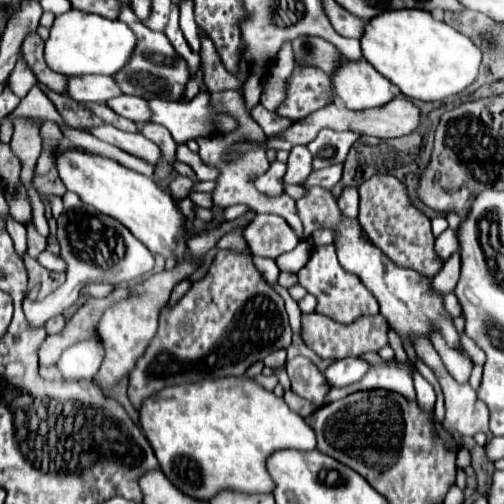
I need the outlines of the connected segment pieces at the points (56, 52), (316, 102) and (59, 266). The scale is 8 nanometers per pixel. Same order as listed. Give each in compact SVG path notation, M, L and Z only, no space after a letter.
M70 8L68 12L56 16L50 28L50 36L46 40L44 60L54 72L64 76L74 76L74 74L112 76L126 66L134 48L136 48L136 36L124 22L120 20L112 22L104 16Z
M294 68L290 80L286 80L286 100L276 108L278 116L290 120L302 120L314 110L332 104L332 80L318 68Z
M42 252L42 256L38 256L38 262L48 268L48 270L54 270L54 272L64 272L64 262L60 260L60 256L56 254L50 254L50 252Z

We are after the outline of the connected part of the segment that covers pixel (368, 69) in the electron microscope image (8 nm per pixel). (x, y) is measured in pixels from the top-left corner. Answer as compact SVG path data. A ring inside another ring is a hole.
M342 58L342 68L334 72L334 92L350 110L384 106L396 96L390 80L378 74L366 60Z

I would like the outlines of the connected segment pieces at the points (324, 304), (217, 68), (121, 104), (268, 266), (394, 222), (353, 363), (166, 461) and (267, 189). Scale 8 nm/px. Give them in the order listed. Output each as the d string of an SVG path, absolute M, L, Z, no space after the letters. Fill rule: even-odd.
M334 246L314 248L308 264L298 272L298 284L316 296L316 300L318 300L316 312L324 314L336 322L352 324L360 316L378 314L378 302L374 300L374 294L362 284L362 280L358 280L358 276L354 276L352 272L346 272L338 264Z
M200 34L200 40L202 40L200 58L202 58L202 70L204 70L204 84L208 86L208 90L210 92L238 90L240 80L222 68L222 62L218 62L220 58L216 56L212 40L208 36L202 36L202 34Z
M116 96L114 100L106 102L106 106L110 110L114 110L118 116L124 116L132 122L148 122L150 120L150 110L148 110L148 104L146 100L140 100L138 96Z
M254 256L254 266L256 266L256 268L262 272L262 276L264 276L264 278L266 278L270 284L276 284L280 270L278 270L278 266L276 266L276 262L274 262L272 258Z
M372 176L366 180L360 188L360 216L358 222L386 256L394 260L394 264L404 266L404 268L414 268L416 272L422 272L424 276L434 278L440 268L442 260L434 252L434 236L430 230L430 220L416 210L406 196L406 188L402 182L398 182L394 176Z
M342 358L342 360L334 360L326 370L324 376L326 380L330 380L330 388L342 388L348 386L352 382L358 382L366 372L368 372L368 362L364 362L362 358Z
M246 375L202 378L198 384L164 388L146 400L138 414L166 478L196 500L210 500L226 488L248 494L272 492L266 458L282 448L306 452L316 448L316 436L304 418Z
M277 160L271 162L268 172L256 180L256 188L266 196L282 196L284 194L282 176L284 176L286 169L286 163Z

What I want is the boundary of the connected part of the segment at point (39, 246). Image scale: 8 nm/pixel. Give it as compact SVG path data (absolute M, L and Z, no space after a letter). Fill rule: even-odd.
M26 222L26 230L28 230L28 254L36 258L46 248L46 238L36 232L32 222Z

